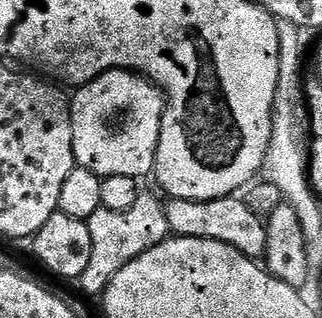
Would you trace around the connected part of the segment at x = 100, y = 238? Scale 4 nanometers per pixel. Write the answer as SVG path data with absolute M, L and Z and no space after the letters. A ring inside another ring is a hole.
M145 190L140 193L130 209L120 212L102 207L95 210L95 214L91 214L87 221L91 230L91 262L87 262L87 270L83 270L79 281L79 287L87 295L100 297L111 282L111 278L115 278L115 274L119 274L119 270L123 270L127 262L139 258L139 254L170 239L165 204L162 197L157 196L152 196Z

